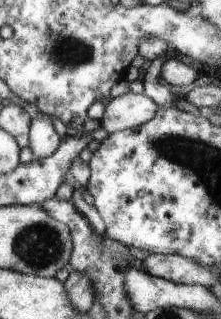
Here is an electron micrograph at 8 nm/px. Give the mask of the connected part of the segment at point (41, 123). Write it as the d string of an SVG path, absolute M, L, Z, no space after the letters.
M43 115L32 121L29 130L29 148L33 157L38 159L49 158L61 143L60 135L56 132L52 121Z

